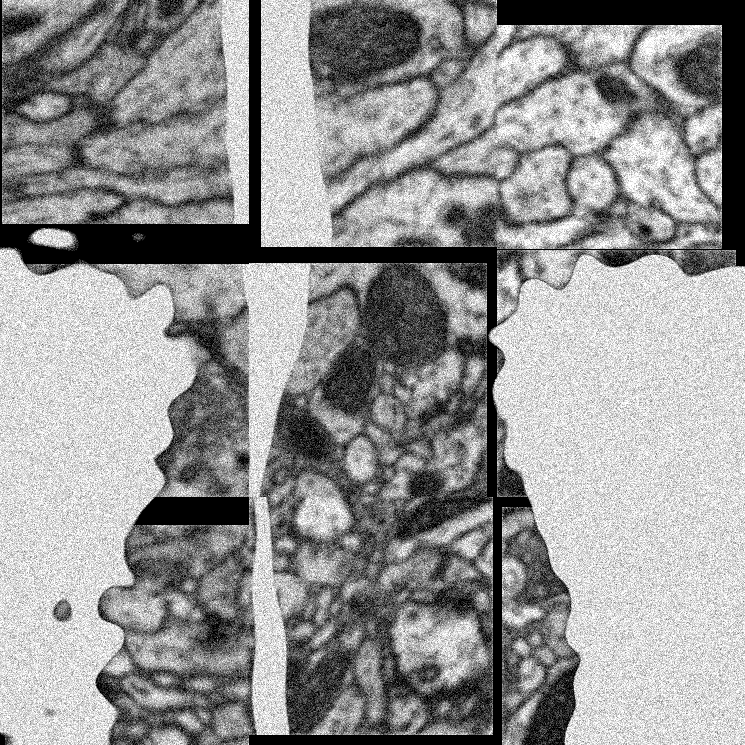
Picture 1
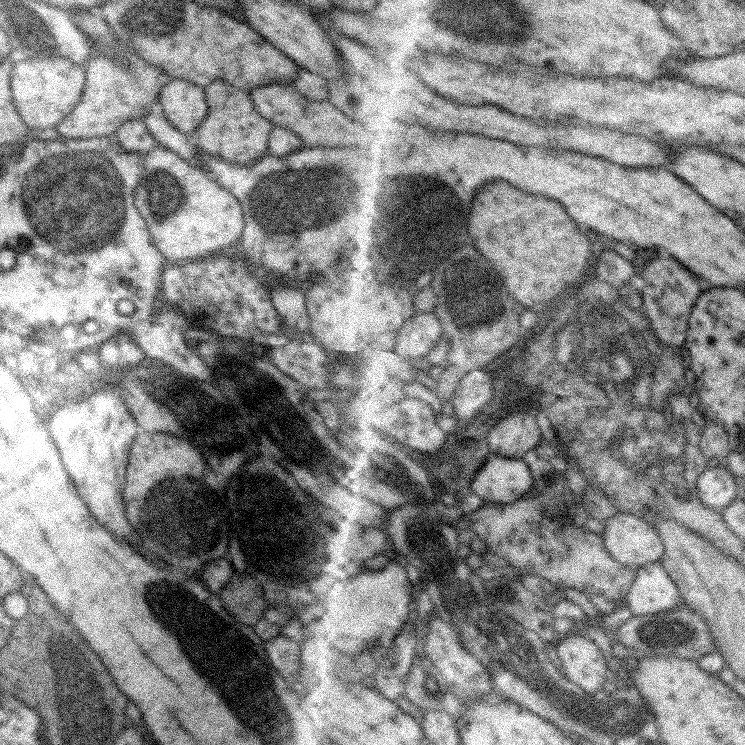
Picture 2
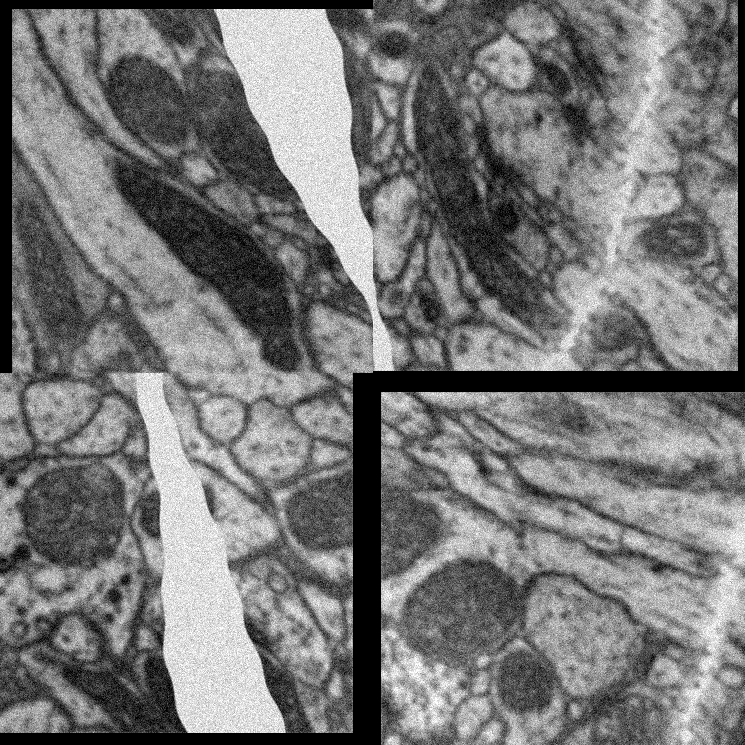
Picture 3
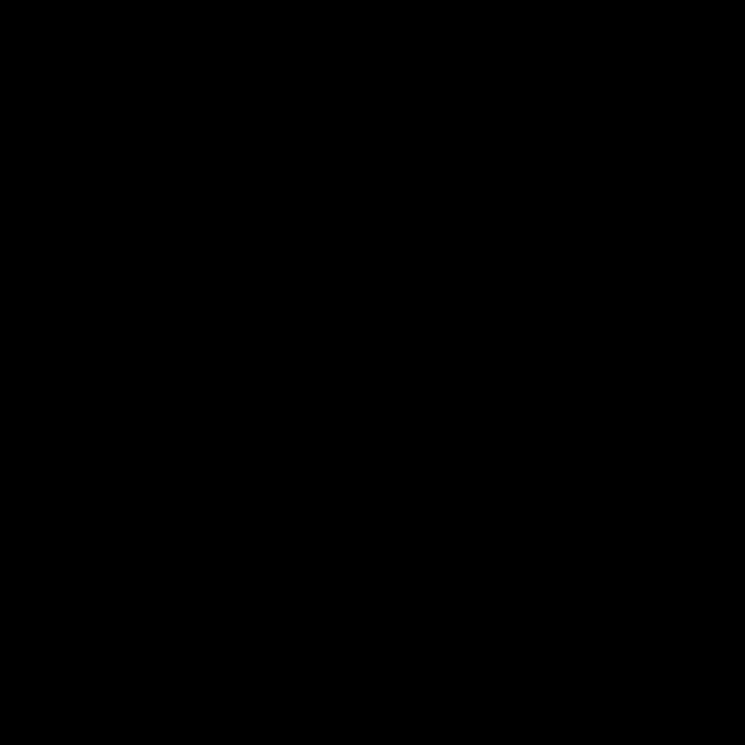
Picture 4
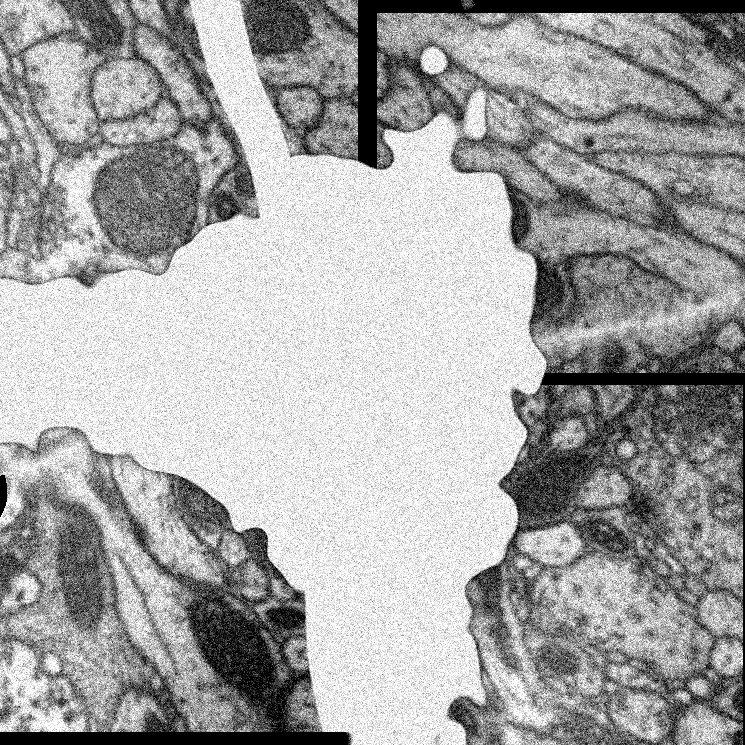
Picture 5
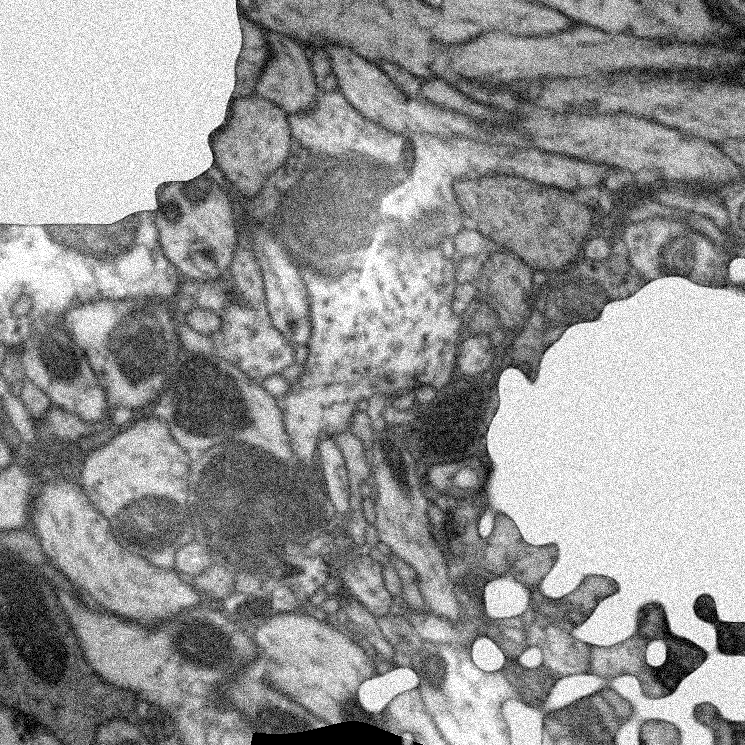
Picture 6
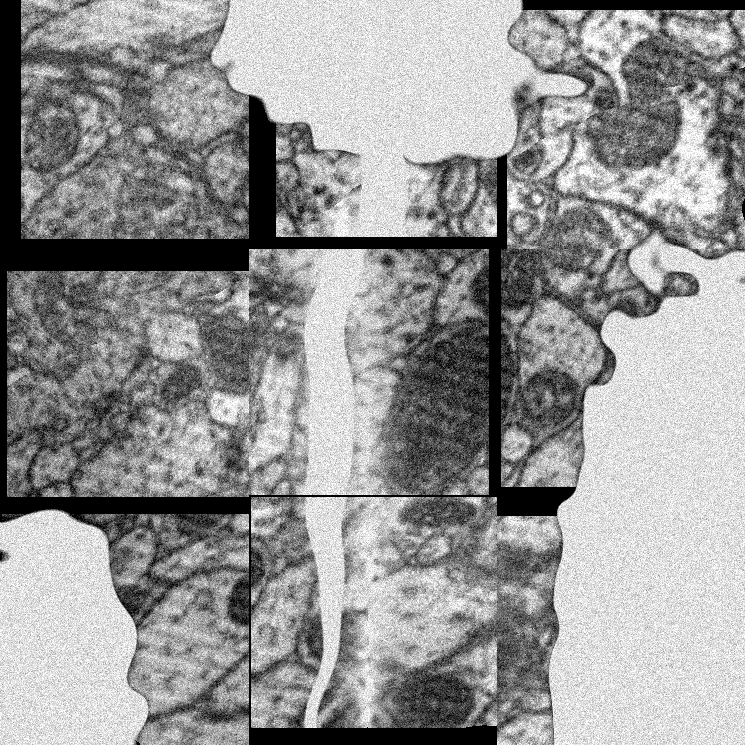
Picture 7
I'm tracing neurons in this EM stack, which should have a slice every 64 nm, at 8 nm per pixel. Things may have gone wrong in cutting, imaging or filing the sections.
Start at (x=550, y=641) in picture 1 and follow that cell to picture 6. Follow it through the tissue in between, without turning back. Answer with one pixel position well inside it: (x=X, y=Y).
(x=217, y=581)

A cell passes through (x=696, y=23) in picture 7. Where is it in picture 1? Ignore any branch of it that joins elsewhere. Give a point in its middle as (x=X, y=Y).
(x=653, y=169)

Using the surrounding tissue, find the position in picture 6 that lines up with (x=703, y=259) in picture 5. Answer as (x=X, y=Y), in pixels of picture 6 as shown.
(x=594, y=168)

